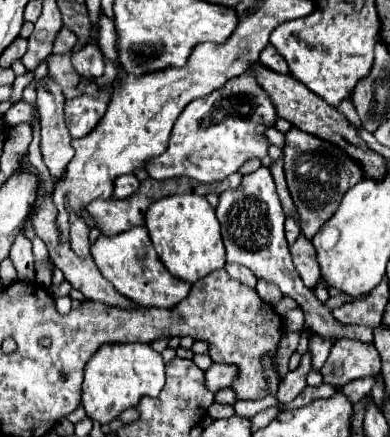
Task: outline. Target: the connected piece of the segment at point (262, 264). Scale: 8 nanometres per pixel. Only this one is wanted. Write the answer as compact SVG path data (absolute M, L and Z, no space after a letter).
M260 166L256 172L250 172L242 176L242 184L234 190L226 190L220 194L220 204L216 208L216 216L222 226L222 240L226 246L226 260L242 264L254 272L256 278L274 284L282 290L282 294L294 298L302 308L306 316L306 324L310 328L328 340L340 340L340 338L356 338L362 342L372 342L372 328L368 326L354 326L354 324L342 324L338 322L332 312L312 294L310 288L302 286L302 280L298 278L298 272L294 270L286 232L284 232L284 210L276 194L276 186L272 180L272 174L266 166Z

